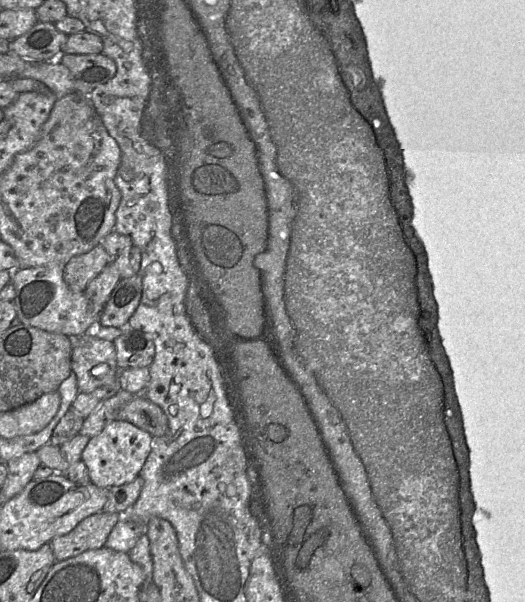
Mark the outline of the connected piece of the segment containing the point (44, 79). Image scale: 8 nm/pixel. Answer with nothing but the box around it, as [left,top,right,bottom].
[20,60,75,98]

